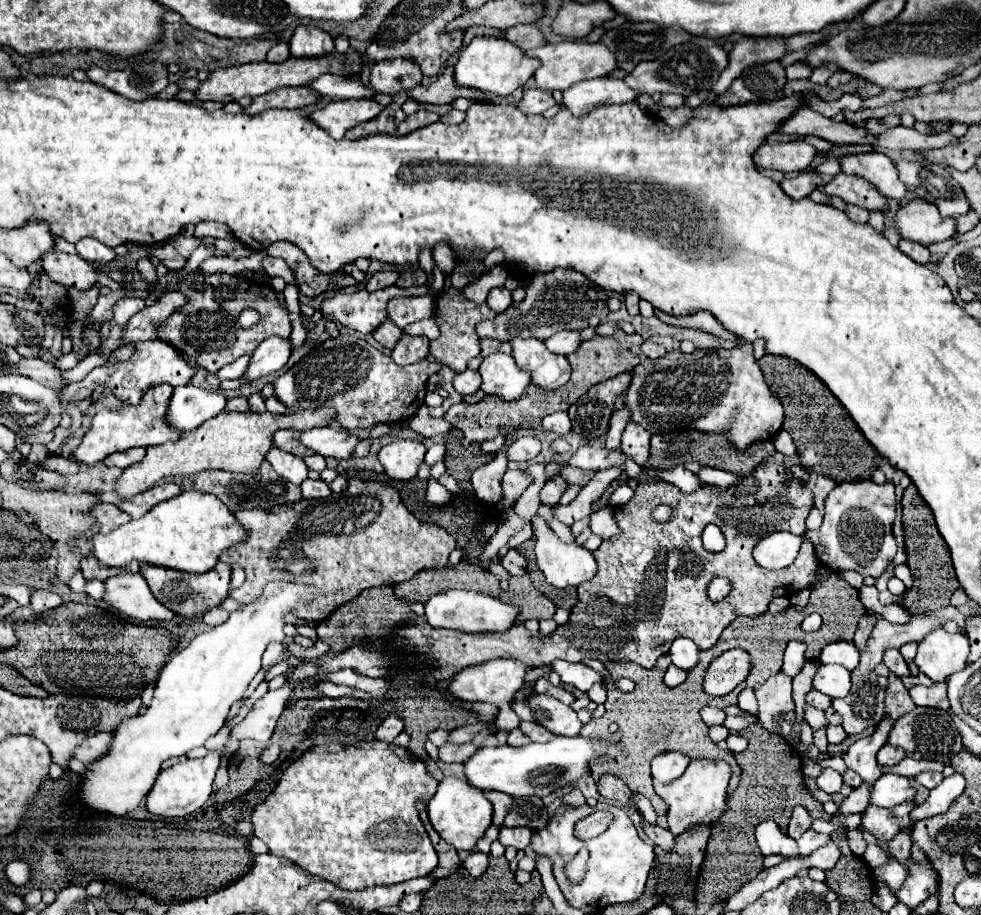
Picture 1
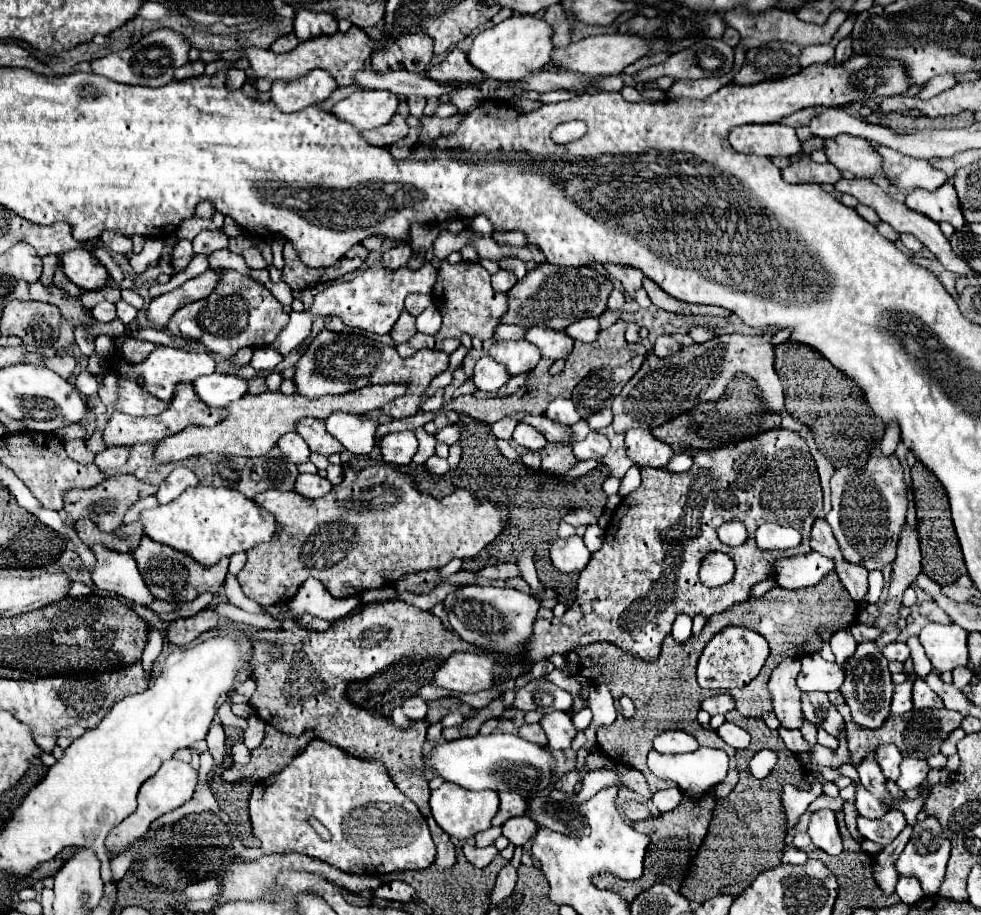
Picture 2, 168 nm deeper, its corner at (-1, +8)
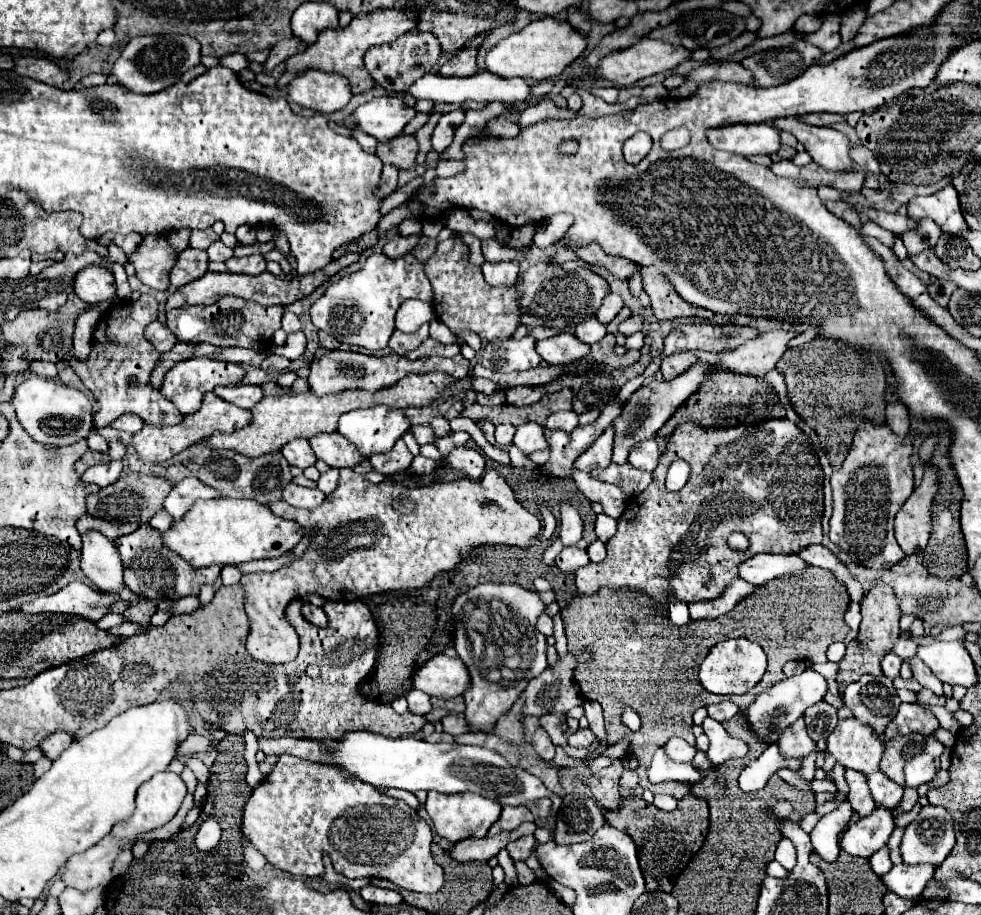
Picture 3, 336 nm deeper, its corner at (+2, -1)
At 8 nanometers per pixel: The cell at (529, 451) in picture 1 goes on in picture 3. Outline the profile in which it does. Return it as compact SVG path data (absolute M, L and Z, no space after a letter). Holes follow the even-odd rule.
M528 422L522 424L516 434L514 434L514 444L524 452L524 454L532 454L536 450L544 450L548 448L548 442L544 438L544 426L536 424L536 422Z

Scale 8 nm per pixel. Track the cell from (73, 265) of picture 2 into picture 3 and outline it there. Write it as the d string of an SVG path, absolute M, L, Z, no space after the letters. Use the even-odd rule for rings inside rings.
M88 266L82 272L78 272L74 280L74 292L86 304L98 304L98 302L112 300L116 296L114 276L104 266Z

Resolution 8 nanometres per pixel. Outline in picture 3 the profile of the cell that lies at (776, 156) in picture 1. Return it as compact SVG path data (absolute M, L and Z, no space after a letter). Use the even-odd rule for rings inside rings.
M764 122L710 128L706 138L714 148L740 156L774 154L780 148L780 132Z

